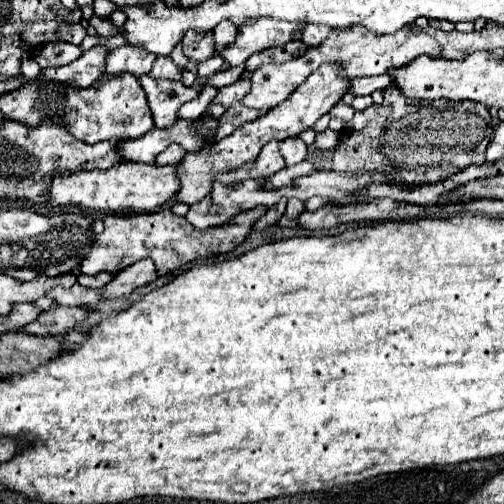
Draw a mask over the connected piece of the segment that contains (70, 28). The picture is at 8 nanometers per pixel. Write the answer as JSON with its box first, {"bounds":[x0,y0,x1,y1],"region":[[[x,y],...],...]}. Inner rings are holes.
{"bounds":[57,23,85,46],"region":[[[62,23],[58,27],[57,40],[69,42],[75,46],[79,46],[85,38],[85,28],[78,24]]]}

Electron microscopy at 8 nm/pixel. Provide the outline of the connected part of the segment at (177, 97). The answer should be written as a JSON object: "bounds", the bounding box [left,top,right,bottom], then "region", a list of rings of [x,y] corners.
{"bounds":[139,76,199,128],"region":[[[139,76],[141,86],[145,88],[149,108],[153,112],[153,122],[157,128],[169,128],[179,118],[179,108],[199,98],[199,92],[193,88],[185,88],[181,82],[171,80],[153,80],[151,76]]]}

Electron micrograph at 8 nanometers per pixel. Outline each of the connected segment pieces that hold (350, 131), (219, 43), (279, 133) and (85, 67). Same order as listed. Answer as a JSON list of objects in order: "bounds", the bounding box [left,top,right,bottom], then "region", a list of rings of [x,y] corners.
[{"bounds":[331,88,493,184],"region":[[[385,88],[383,94],[385,100],[381,106],[373,104],[363,112],[355,112],[355,116],[343,126],[339,132],[339,144],[333,152],[331,170],[343,172],[347,176],[383,172],[389,176],[391,184],[425,184],[445,180],[469,164],[485,162],[485,150],[493,138],[493,122],[487,108],[481,108],[481,104],[473,104],[471,100],[463,100],[461,104],[449,104],[449,100],[409,100],[401,96],[397,88]]]},{"bounds":[213,20,237,48],"region":[[[223,20],[223,22],[213,30],[215,48],[223,48],[225,44],[229,44],[229,40],[233,40],[235,34],[237,34],[237,26],[235,26],[235,24],[229,24],[229,20]]]},{"bounds":[173,64,349,204],"region":[[[323,64],[317,68],[283,104],[277,108],[271,108],[265,116],[243,124],[237,128],[229,138],[223,138],[215,144],[209,144],[201,152],[189,152],[181,164],[177,164],[179,176],[181,176],[181,190],[173,200],[185,202],[185,204],[197,204],[201,202],[213,188],[215,176],[219,172],[229,172],[235,168],[245,166],[247,162],[255,160],[261,152],[261,148],[271,142],[271,140],[285,140],[285,138],[295,138],[303,130],[309,130],[323,114],[327,114],[347,92],[349,80],[337,80],[337,70],[333,64]]]},{"bounds":[39,46,107,88],"region":[[[93,46],[87,50],[79,60],[57,66],[57,68],[43,68],[39,74],[39,82],[59,82],[71,88],[89,88],[97,78],[101,78],[105,68],[107,50],[103,46]]]}]

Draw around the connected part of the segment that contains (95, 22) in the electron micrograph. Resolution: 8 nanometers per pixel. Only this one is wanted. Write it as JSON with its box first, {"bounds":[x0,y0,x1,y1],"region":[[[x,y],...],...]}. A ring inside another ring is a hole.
{"bounds":[89,16,113,36],"region":[[[93,16],[89,20],[89,24],[97,30],[99,36],[111,36],[113,34],[113,22],[109,18],[99,18],[99,16]]]}

